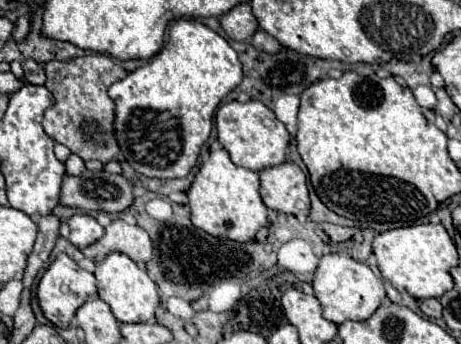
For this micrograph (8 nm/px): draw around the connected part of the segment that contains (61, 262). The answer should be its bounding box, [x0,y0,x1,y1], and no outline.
[37,253,97,327]

